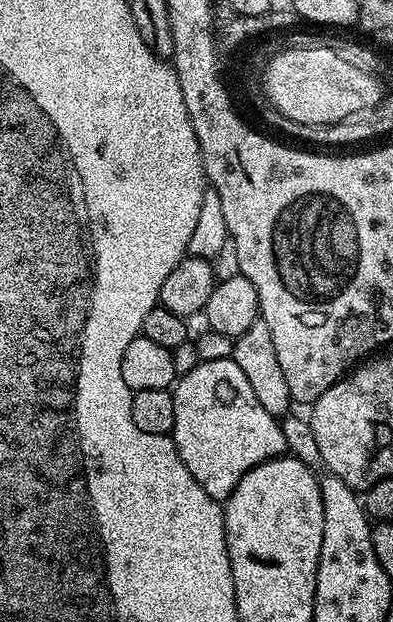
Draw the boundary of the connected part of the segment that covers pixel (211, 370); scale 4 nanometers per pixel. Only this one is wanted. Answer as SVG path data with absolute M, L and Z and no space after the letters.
M232 358L200 361L193 372L182 375L173 387L175 447L193 472L193 480L216 500L226 500L233 488L257 464L288 453L285 435L276 415L265 412Z

